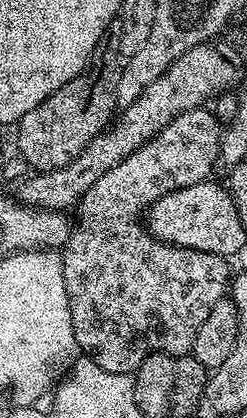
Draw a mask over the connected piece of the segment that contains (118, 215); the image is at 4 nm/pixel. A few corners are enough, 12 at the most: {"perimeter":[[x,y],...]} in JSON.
{"perimeter":[[186,111],[78,206],[74,339],[102,371],[191,354],[229,258],[141,224],[213,176],[221,122]]}

